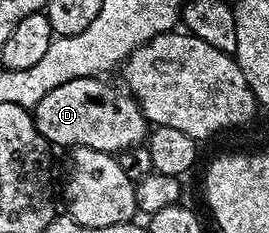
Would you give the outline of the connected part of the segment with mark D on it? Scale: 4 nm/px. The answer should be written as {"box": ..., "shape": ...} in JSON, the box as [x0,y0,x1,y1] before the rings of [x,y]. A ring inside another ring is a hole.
{"box":[33,82,149,155],"shape":[[[91,82],[85,85],[87,86],[83,89],[73,84],[53,88],[33,108],[35,127],[40,130],[48,143],[55,145],[56,142],[57,145],[63,146],[71,142],[70,144],[85,145],[114,155],[111,146],[117,146],[123,152],[128,149],[123,142],[131,148],[137,142],[144,141],[149,130],[149,123],[134,101],[129,100],[127,104],[119,106],[95,102],[91,99],[95,95],[99,98],[103,97],[107,92],[106,88],[99,84],[93,86]]]}

